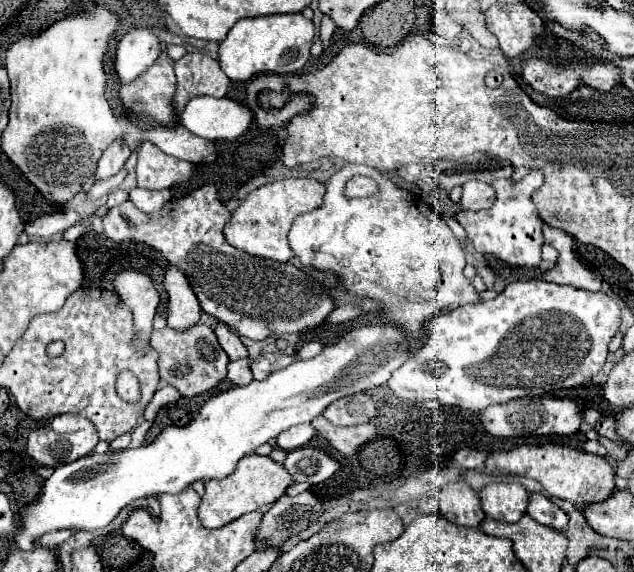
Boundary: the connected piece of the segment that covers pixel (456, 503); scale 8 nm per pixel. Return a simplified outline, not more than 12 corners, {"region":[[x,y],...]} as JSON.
{"region":[[464,482],[436,498],[456,526],[478,528],[486,518],[478,494]]}

